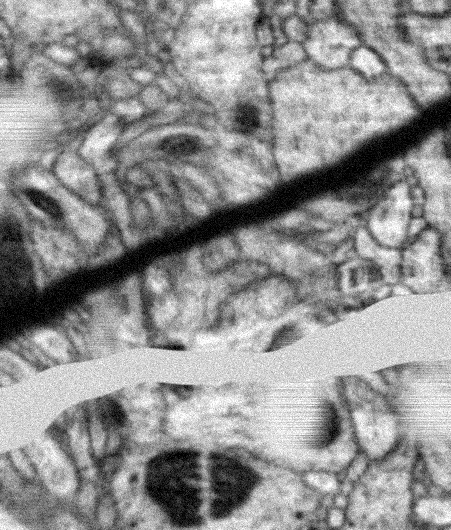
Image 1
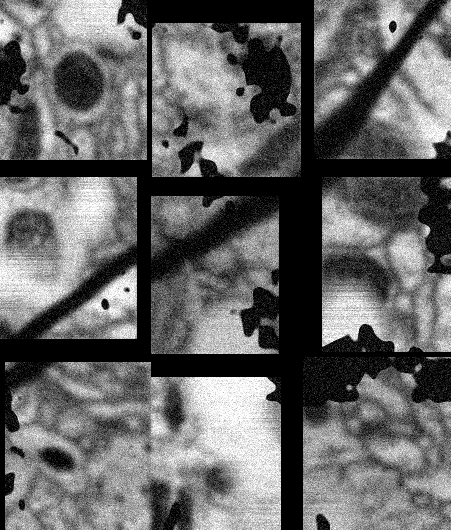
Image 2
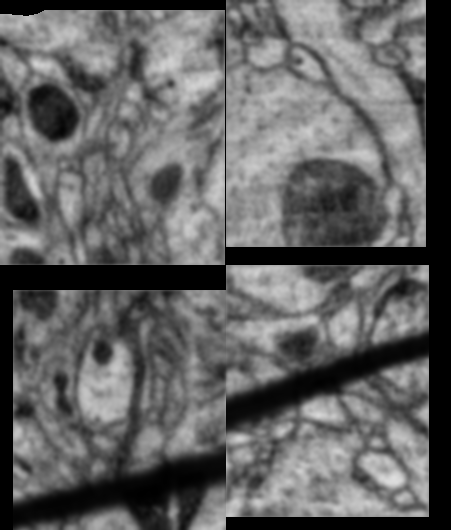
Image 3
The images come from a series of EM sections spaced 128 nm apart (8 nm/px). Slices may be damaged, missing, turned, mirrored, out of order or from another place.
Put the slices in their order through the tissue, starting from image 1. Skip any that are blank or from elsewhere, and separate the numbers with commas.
1, 3, 2

